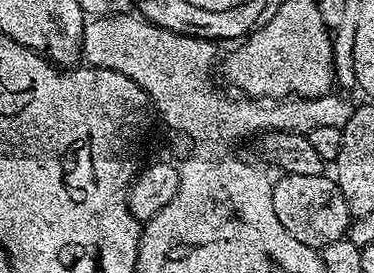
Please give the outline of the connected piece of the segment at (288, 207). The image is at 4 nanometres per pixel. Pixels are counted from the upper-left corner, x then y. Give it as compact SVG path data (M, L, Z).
M324 173L313 177L280 174L272 182L273 210L277 213L277 221L292 237L297 237L301 245L309 245L322 249L344 238L351 225L352 217L345 205L345 197L341 197L341 189L335 184L330 174Z

